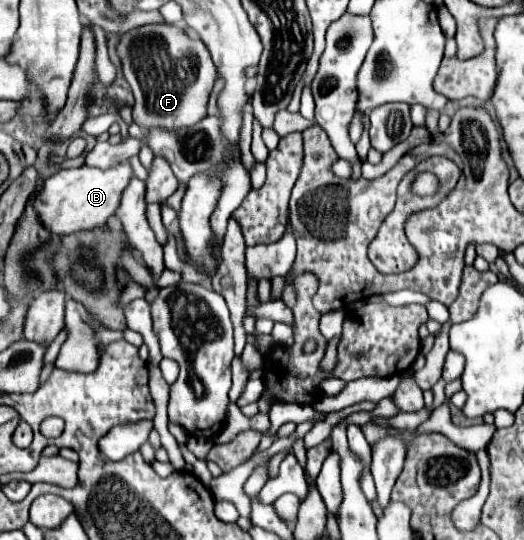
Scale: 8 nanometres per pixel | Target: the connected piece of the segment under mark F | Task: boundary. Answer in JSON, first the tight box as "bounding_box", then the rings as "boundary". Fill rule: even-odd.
{"bounding_box":[117,24,217,130],"boundary":[[[151,24],[123,34],[117,52],[135,94],[133,120],[139,126],[145,130],[151,130],[151,126],[179,130],[179,126],[193,126],[207,116],[207,102],[217,80],[217,70],[201,40],[193,40],[189,32],[171,24]]]}

